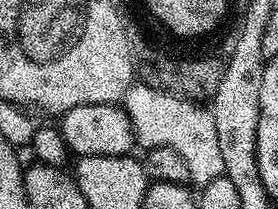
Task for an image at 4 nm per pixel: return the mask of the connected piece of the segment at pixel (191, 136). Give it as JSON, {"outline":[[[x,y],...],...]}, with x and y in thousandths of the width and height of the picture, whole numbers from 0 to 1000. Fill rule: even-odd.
{"outline":[[[478,402],[446,445],[439,522],[475,598],[486,694],[518,699],[514,708],[550,699],[626,708],[626,727],[640,727],[640,746],[655,746],[658,775],[669,780],[694,895],[716,900],[755,880],[755,861],[806,833],[799,742],[784,708],[784,646],[770,617],[770,555],[745,502],[637,450],[608,450],[594,431]]]}

